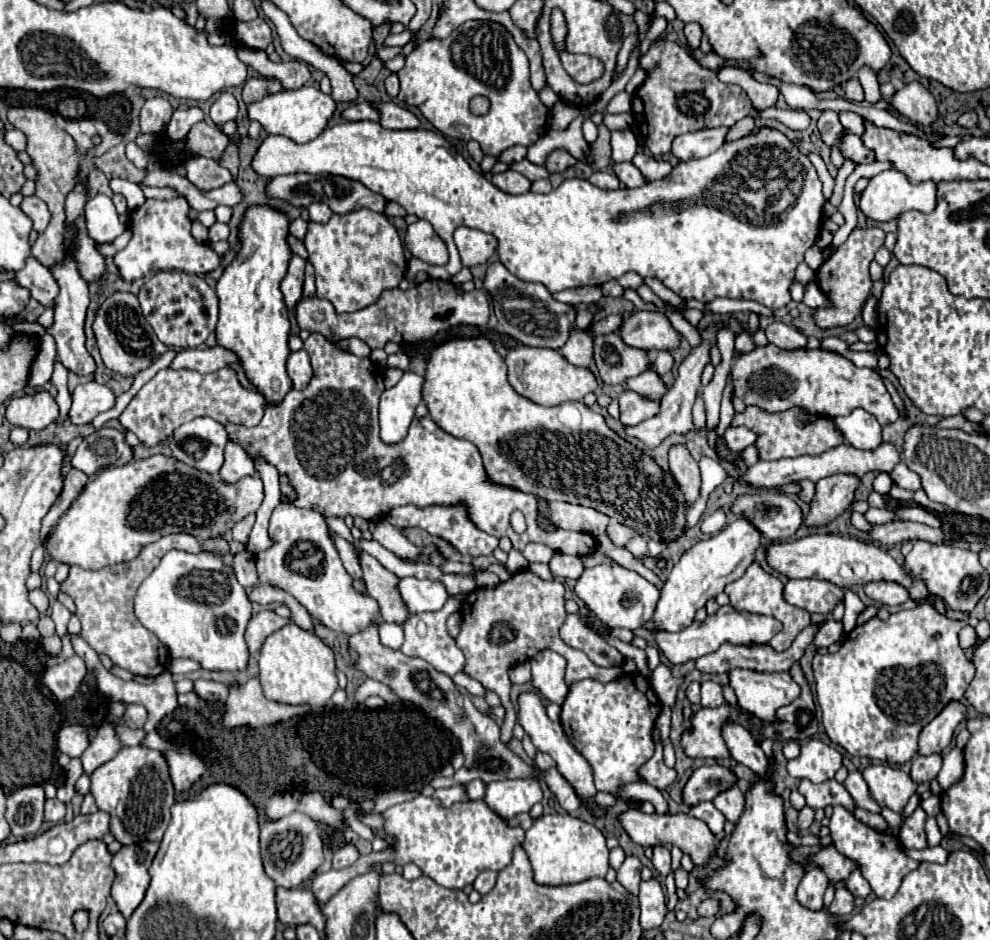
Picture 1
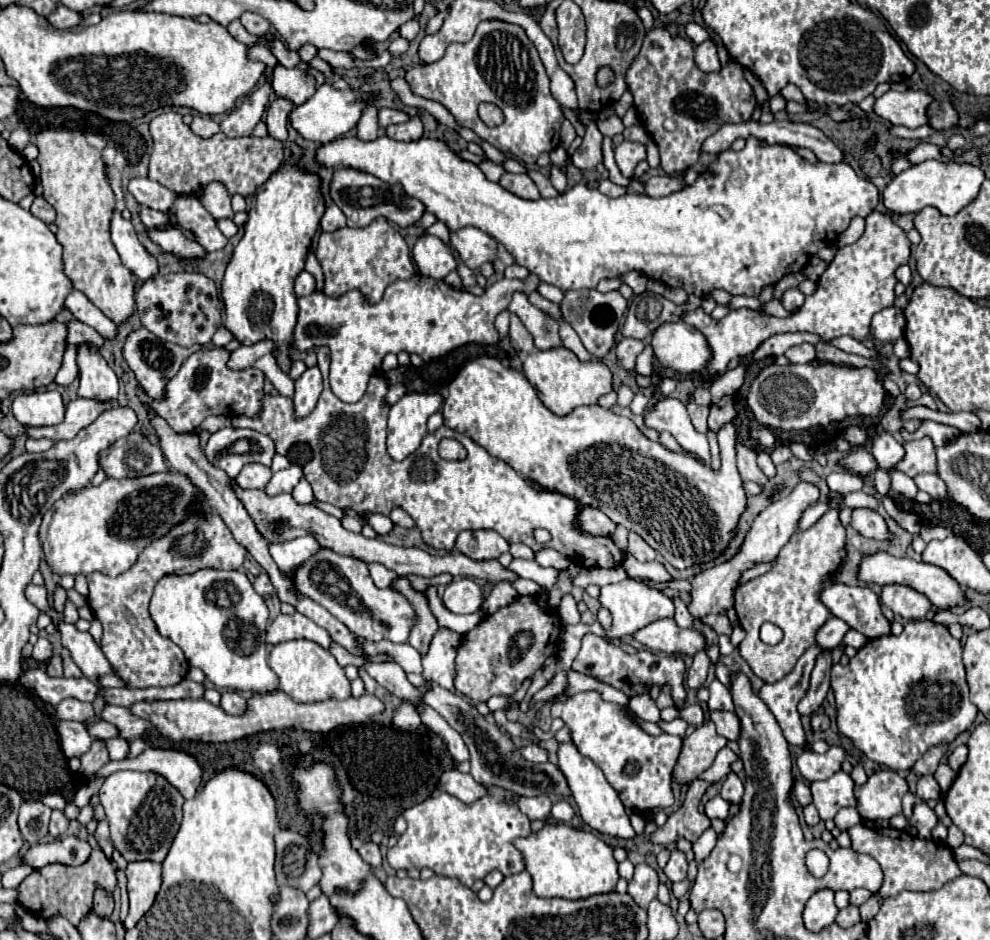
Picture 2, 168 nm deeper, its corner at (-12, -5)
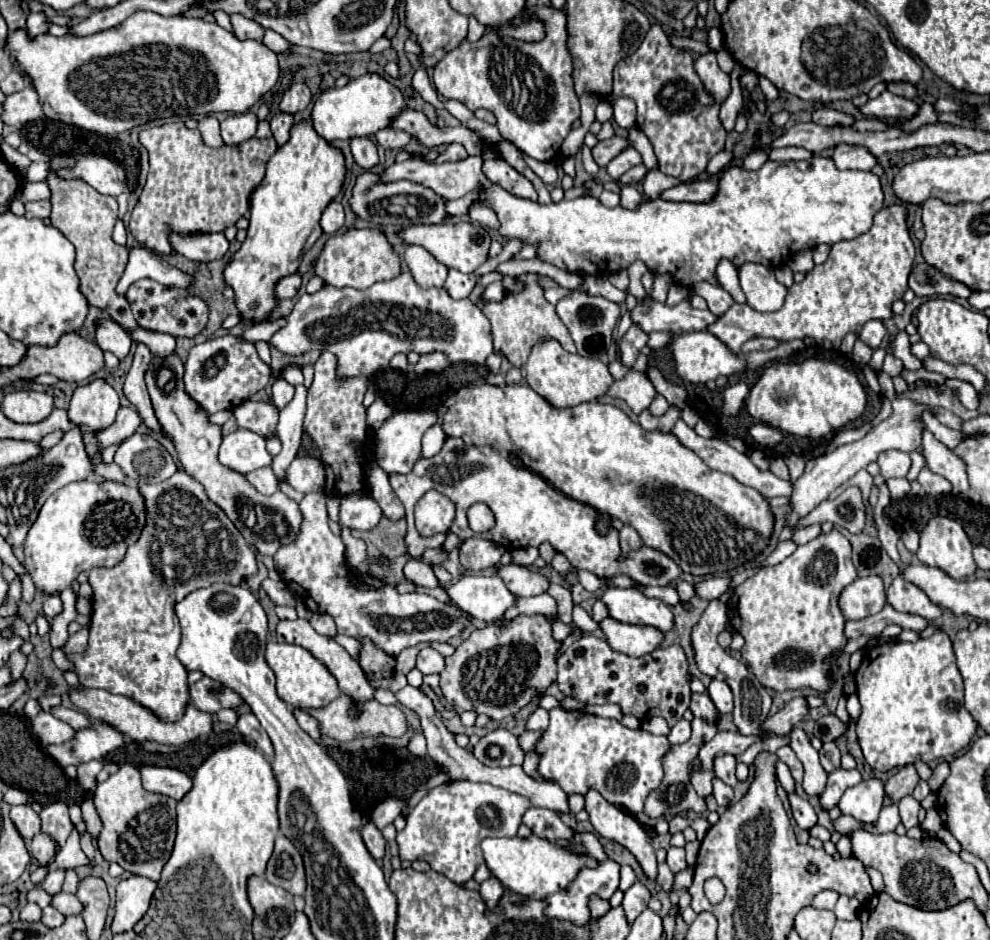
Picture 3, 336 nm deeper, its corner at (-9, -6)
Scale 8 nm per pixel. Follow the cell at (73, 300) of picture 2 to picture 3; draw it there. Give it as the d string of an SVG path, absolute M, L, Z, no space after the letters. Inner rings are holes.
M98 321L96 341L102 351L110 351L118 359L124 359L130 353L132 339L116 321Z

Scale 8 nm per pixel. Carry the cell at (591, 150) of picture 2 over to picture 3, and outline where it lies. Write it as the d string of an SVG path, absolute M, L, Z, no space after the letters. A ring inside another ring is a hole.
M614 135L612 139L606 139L606 141L598 141L598 145L592 149L592 155L596 159L596 163L600 167L606 167L618 153L622 153L626 147L630 147L630 141L628 137L620 137L620 135Z

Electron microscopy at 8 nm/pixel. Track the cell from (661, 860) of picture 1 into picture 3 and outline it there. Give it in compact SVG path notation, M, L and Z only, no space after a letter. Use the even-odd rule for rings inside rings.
M670 847L668 849L668 859L666 863L670 865L672 873L678 873L686 867L686 859L684 859L684 849L678 849L678 847Z

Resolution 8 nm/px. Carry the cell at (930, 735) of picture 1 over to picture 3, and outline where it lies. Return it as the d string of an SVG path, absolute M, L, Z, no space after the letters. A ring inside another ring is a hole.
M906 765L884 783L884 791L892 801L900 801L902 797L912 795L916 783L918 783L918 773L914 765Z

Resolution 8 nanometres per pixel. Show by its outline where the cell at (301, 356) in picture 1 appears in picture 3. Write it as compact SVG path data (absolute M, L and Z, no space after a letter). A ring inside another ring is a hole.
M298 385L294 399L280 411L280 421L278 421L278 427L276 427L276 435L282 441L282 451L274 457L274 463L272 463L272 471L278 479L280 491L292 501L302 501L302 497L304 497L304 493L298 493L286 481L286 469L294 461L294 457L298 453L298 447L300 447L304 413L306 413L306 387Z

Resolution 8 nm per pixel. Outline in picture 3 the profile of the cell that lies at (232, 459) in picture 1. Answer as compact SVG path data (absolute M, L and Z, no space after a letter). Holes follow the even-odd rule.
M262 467L262 469L256 469L252 473L246 473L246 477L264 495L272 495L278 491L278 481L276 481L270 467Z

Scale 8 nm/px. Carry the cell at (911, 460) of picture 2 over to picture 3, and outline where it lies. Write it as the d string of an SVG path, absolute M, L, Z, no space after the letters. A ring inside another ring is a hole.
M924 431L922 437L922 447L924 447L924 459L926 465L934 471L944 475L956 493L966 493L970 491L968 483L968 473L966 473L966 463L946 445L942 445L930 431Z

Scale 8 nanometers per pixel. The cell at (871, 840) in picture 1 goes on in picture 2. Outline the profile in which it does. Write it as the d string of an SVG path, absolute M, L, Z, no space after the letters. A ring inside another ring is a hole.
M855 824L849 830L851 836L851 848L861 854L873 856L883 870L883 886L879 890L881 898L897 896L903 890L917 890L927 892L941 888L947 880L953 880L961 874L961 870L955 864L953 852L947 844L933 842L933 840L919 840L917 836L907 834L905 830L895 828L869 828L865 824Z

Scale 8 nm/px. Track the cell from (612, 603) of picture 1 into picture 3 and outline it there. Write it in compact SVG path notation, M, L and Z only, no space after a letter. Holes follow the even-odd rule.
M608 587L602 601L606 603L610 615L620 623L650 625L662 633L668 633L674 627L672 609L660 599L644 597L638 589Z

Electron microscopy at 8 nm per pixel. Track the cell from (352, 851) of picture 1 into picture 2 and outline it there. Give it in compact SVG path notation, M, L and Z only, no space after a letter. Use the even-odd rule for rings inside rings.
M365 842L361 848L359 848L359 854L361 858L371 864L371 868L377 868L381 866L381 852L379 852L379 846L373 844L373 842Z

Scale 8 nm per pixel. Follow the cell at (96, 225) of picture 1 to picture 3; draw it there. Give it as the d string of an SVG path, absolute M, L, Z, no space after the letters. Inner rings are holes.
M136 247L130 251L128 267L116 287L118 295L126 295L128 287L140 279L154 279L164 287L176 287L176 289L190 289L194 283L194 277L180 271L178 267L170 265L166 259L162 259L158 253L152 253L144 247Z

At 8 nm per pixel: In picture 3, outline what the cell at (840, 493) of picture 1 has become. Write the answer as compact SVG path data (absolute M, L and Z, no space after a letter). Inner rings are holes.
M834 529L828 535L818 535L816 539L798 545L796 551L782 563L768 565L754 573L752 577L748 577L738 587L738 603L734 591L734 597L728 601L728 617L732 617L730 621L736 621L736 631L746 639L742 657L748 661L750 669L756 673L764 687L770 687L774 691L814 689L820 695L832 689L834 665L842 649L846 647L844 635L846 617L838 607L838 599L840 593L852 581L856 581L856 577L858 575L850 559L850 541L840 531Z

